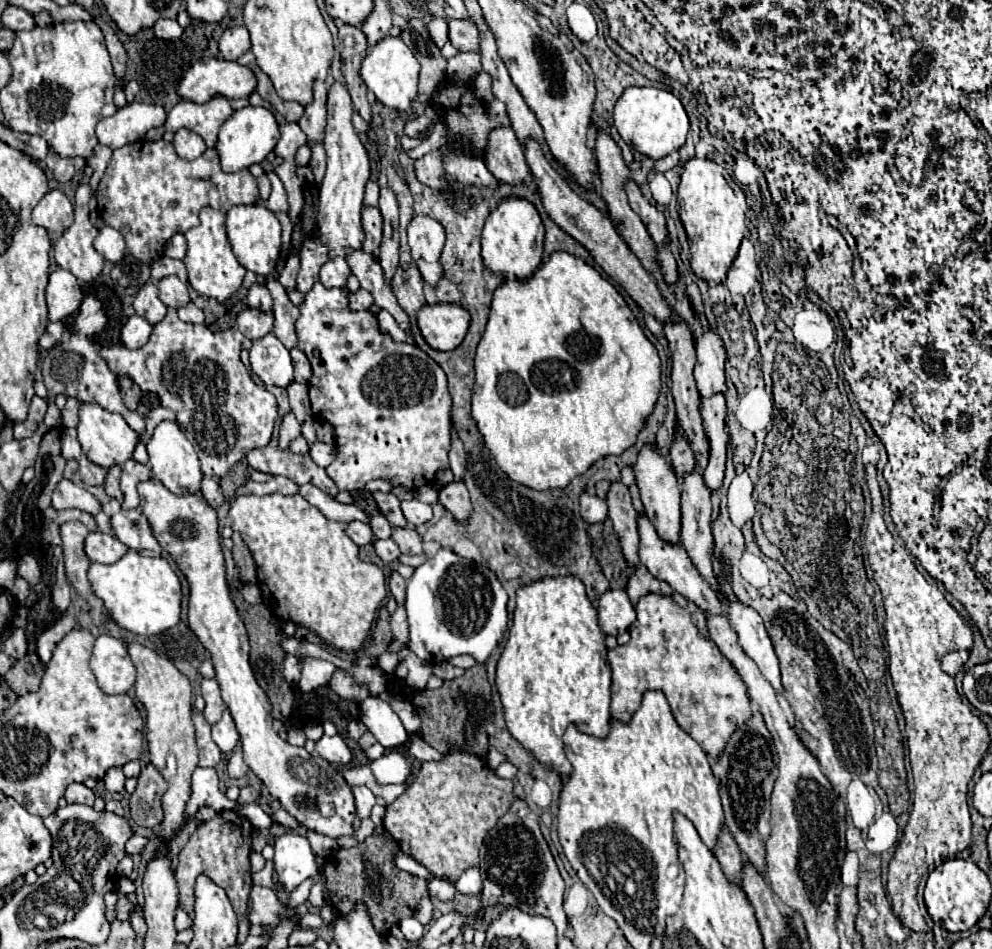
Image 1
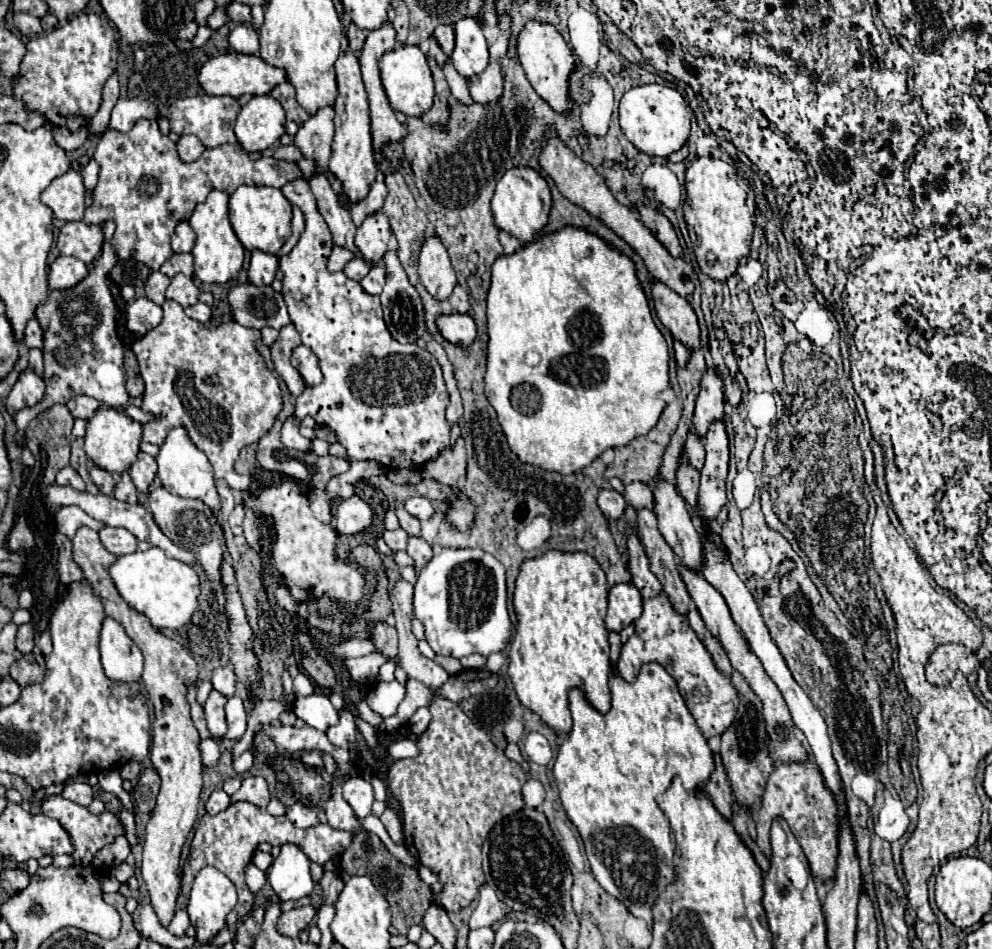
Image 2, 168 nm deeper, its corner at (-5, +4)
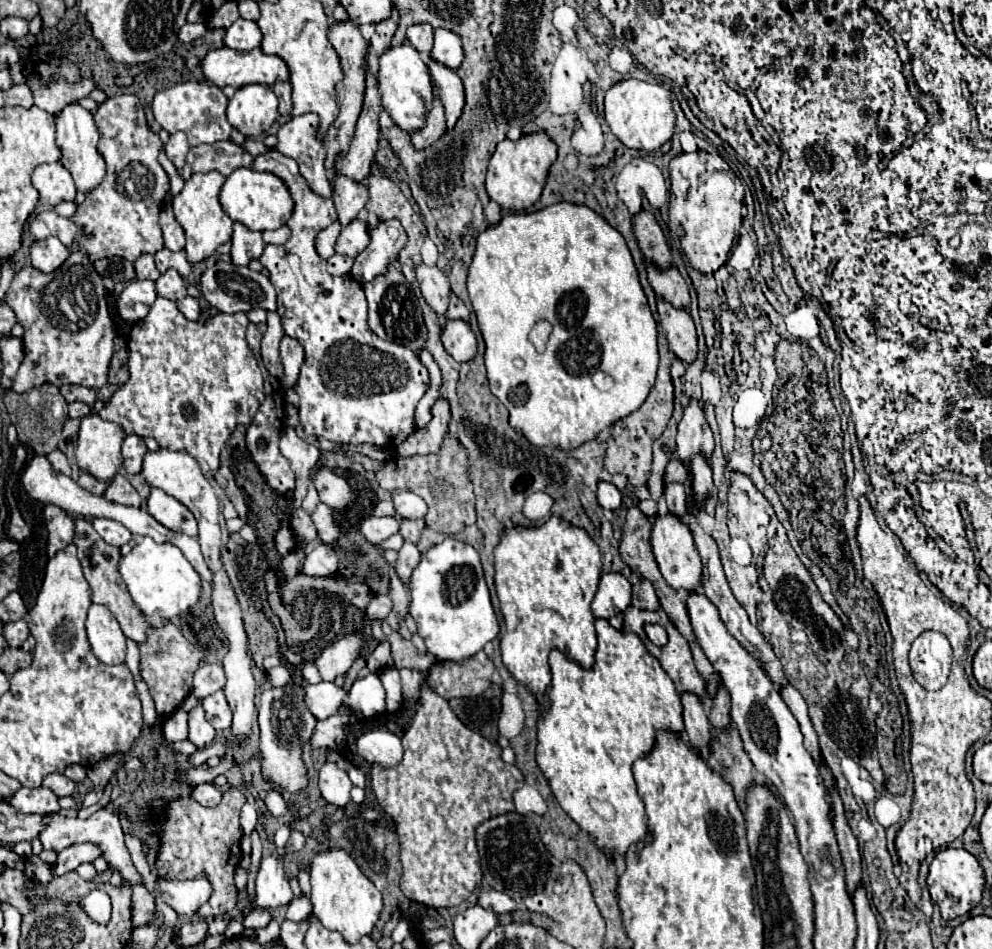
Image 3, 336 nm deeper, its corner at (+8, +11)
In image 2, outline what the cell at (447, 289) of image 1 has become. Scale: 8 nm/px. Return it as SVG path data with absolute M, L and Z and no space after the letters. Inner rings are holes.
M456 286L452 296L450 296L450 306L452 312L456 314L470 314L470 298L466 294L466 290L462 290L462 286Z

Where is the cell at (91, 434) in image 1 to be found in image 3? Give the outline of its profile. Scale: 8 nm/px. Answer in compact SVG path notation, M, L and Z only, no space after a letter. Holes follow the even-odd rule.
M97 413L83 417L75 449L77 465L93 477L109 483L123 461L123 439L125 433L117 423L109 423Z

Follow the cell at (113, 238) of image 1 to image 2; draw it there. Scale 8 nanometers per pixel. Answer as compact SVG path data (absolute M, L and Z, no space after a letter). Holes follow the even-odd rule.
M104 242L100 256L88 270L88 276L72 288L50 290L48 298L36 308L36 318L44 330L44 398L16 412L18 442L24 446L24 430L30 418L54 404L66 404L70 398L86 394L110 408L124 408L130 400L126 392L126 372L122 366L124 346L116 334L116 304L108 288L108 272L114 268L116 258L110 242Z

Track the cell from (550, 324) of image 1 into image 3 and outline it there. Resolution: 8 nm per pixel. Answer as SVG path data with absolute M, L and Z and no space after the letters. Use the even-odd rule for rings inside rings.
M555 203L535 213L505 215L497 227L485 229L477 237L477 249L467 275L467 289L469 289L469 299L475 309L477 323L485 341L485 367L487 367L489 389L509 411L509 425L519 435L525 435L529 443L537 447L557 447L559 451L577 449L581 443L595 439L603 429L617 423L617 419L623 419L625 415L631 415L633 411L637 411L637 407L641 407L641 403L647 399L655 383L659 364L657 323L649 311L645 293L641 293L637 269L633 265L633 259L625 245L623 235L615 231L603 217L599 217L589 207L573 205L573 203ZM543 319L553 325L553 331L549 335L545 353L537 353L533 343L529 341L529 331L537 321L543 321Z

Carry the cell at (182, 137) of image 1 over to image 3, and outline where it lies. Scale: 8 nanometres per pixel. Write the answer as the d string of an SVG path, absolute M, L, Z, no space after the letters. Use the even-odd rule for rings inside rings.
M177 131L177 133L173 133L171 137L169 137L169 141L165 143L165 155L167 155L167 159L179 169L179 167L183 167L183 163L185 163L185 155L187 155L187 151L189 151L189 141L187 141L187 135L185 133L181 133L181 131Z

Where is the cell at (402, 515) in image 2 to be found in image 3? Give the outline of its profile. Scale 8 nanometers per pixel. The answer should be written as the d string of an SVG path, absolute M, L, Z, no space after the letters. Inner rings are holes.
M399 517L399 533L407 539L407 541L413 541L413 543L417 543L419 541L419 527L417 527L417 523L415 521L409 521L409 519L401 519Z

